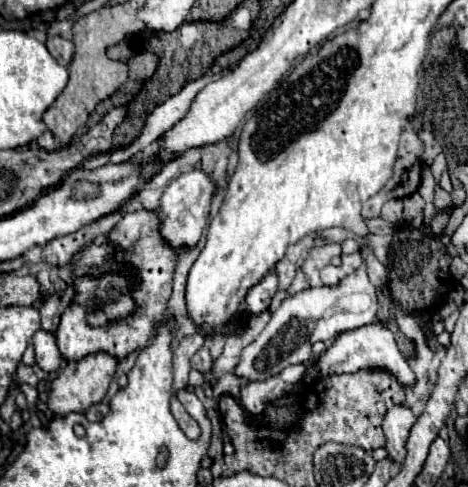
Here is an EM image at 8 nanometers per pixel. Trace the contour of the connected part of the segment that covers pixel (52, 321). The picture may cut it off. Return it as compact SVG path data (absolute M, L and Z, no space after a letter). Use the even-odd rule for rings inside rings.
M49 296L41 308L41 328L45 332L57 334L57 326L59 326L59 298Z

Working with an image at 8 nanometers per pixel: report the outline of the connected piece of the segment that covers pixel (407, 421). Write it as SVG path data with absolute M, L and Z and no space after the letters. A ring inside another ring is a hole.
M403 404L393 406L385 414L385 420L383 420L383 432L385 432L385 438L387 438L385 450L395 464L403 464L403 460L405 460L405 454L407 454L405 442L407 442L409 430L415 424L415 420L417 418L413 416L413 412Z

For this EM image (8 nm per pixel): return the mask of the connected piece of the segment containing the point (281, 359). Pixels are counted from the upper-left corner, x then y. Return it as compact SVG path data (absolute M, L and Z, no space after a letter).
M365 266L343 278L335 286L307 288L293 296L287 296L281 306L271 314L265 330L243 348L241 358L235 366L237 378L247 378L249 382L267 380L277 376L283 368L291 364L307 362L313 352L313 338L333 338L339 332L353 330L365 324L371 324L377 316L377 288L369 282Z

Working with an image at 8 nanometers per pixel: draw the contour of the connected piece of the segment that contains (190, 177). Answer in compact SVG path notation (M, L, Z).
M199 168L183 172L165 188L155 214L159 218L159 234L167 242L167 246L171 246L173 250L191 250L197 246L201 232L207 224L213 190L215 190L215 184Z

